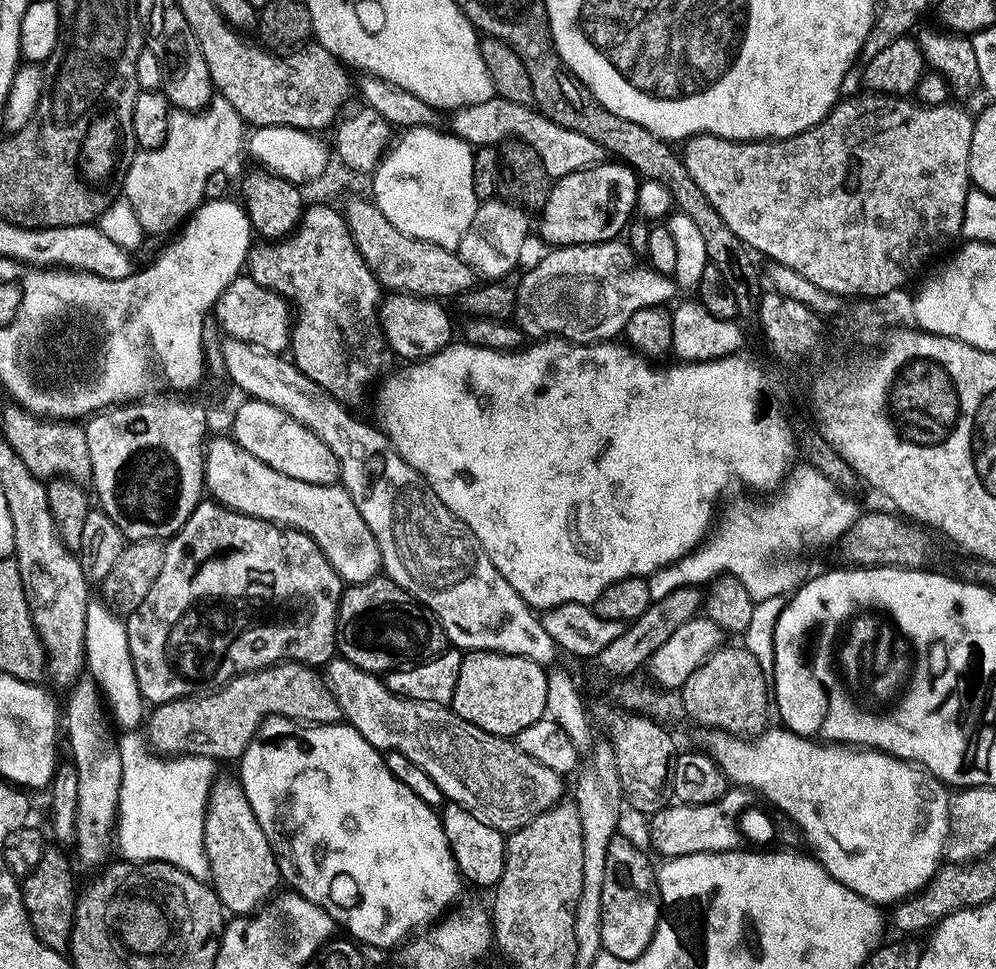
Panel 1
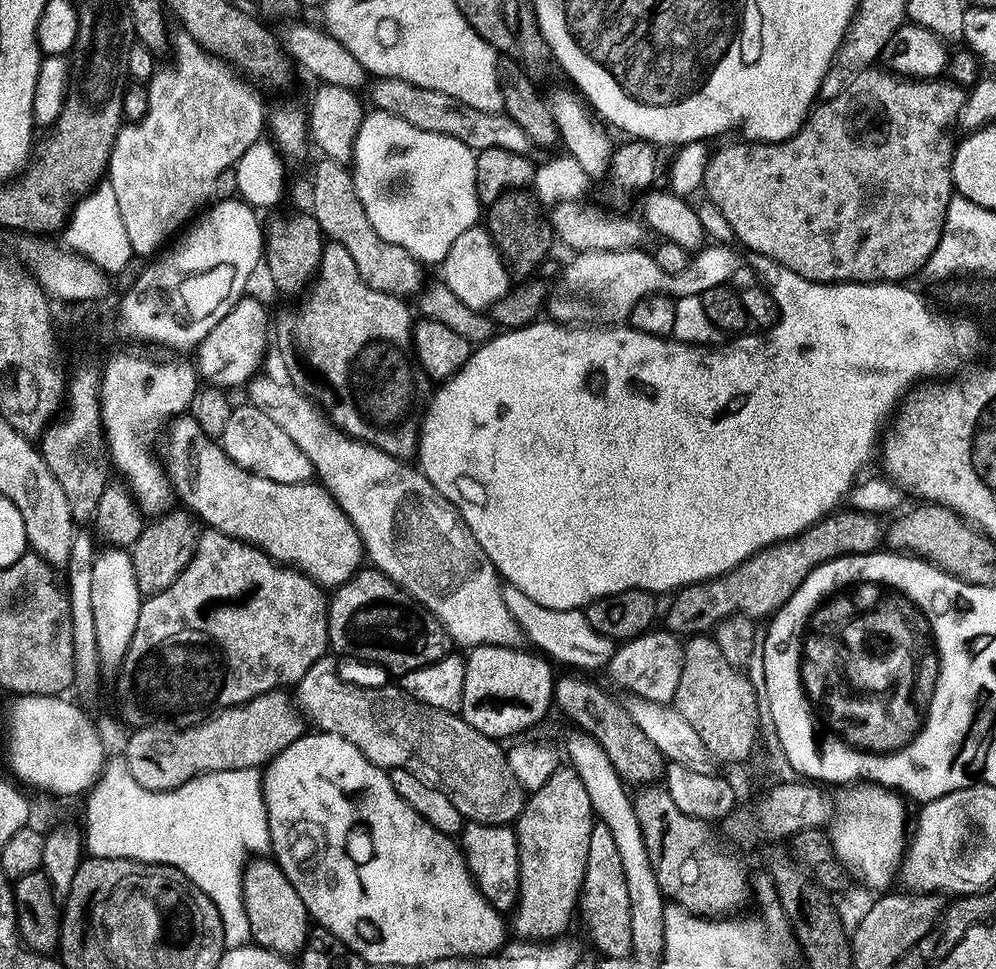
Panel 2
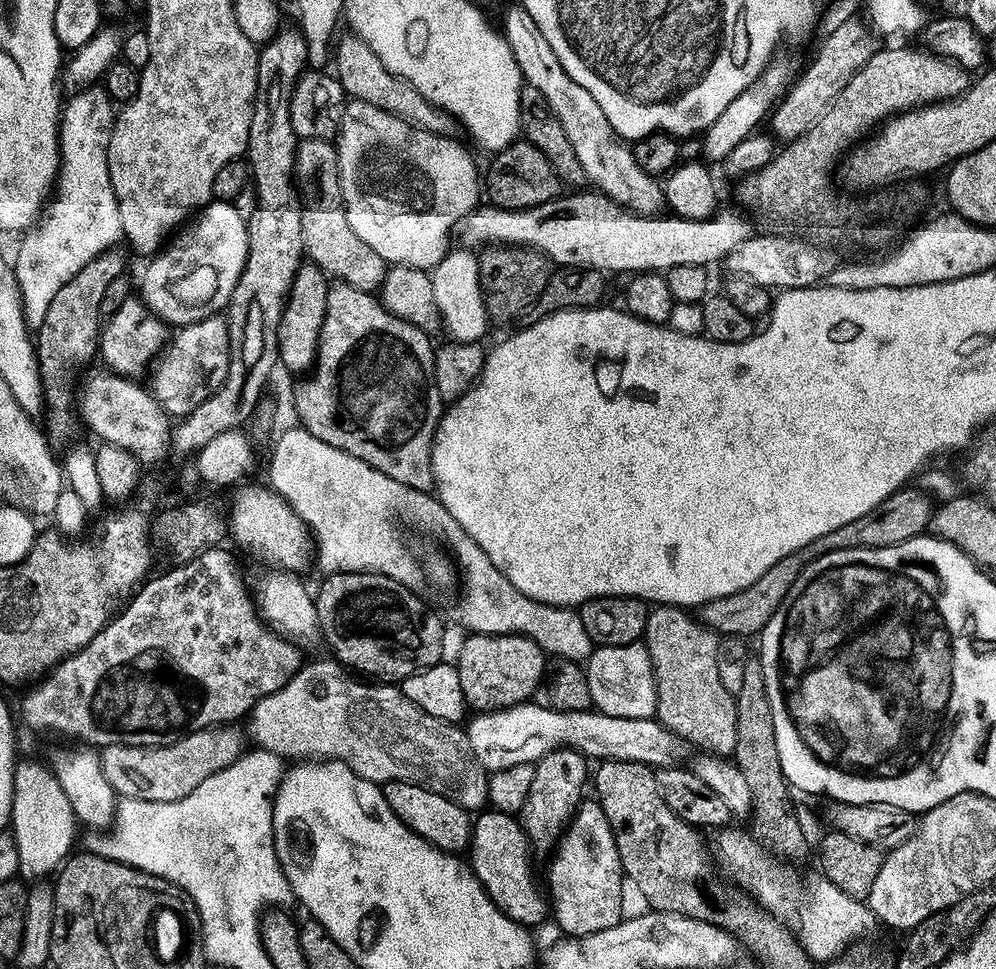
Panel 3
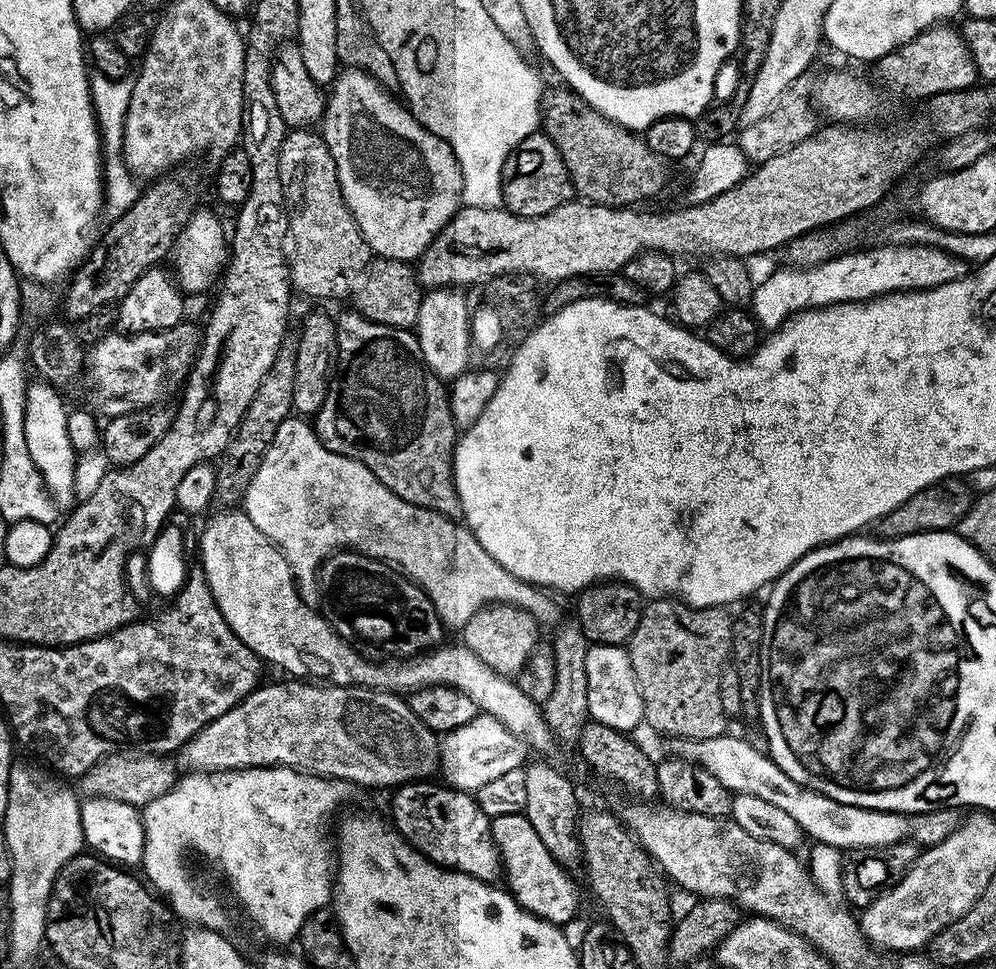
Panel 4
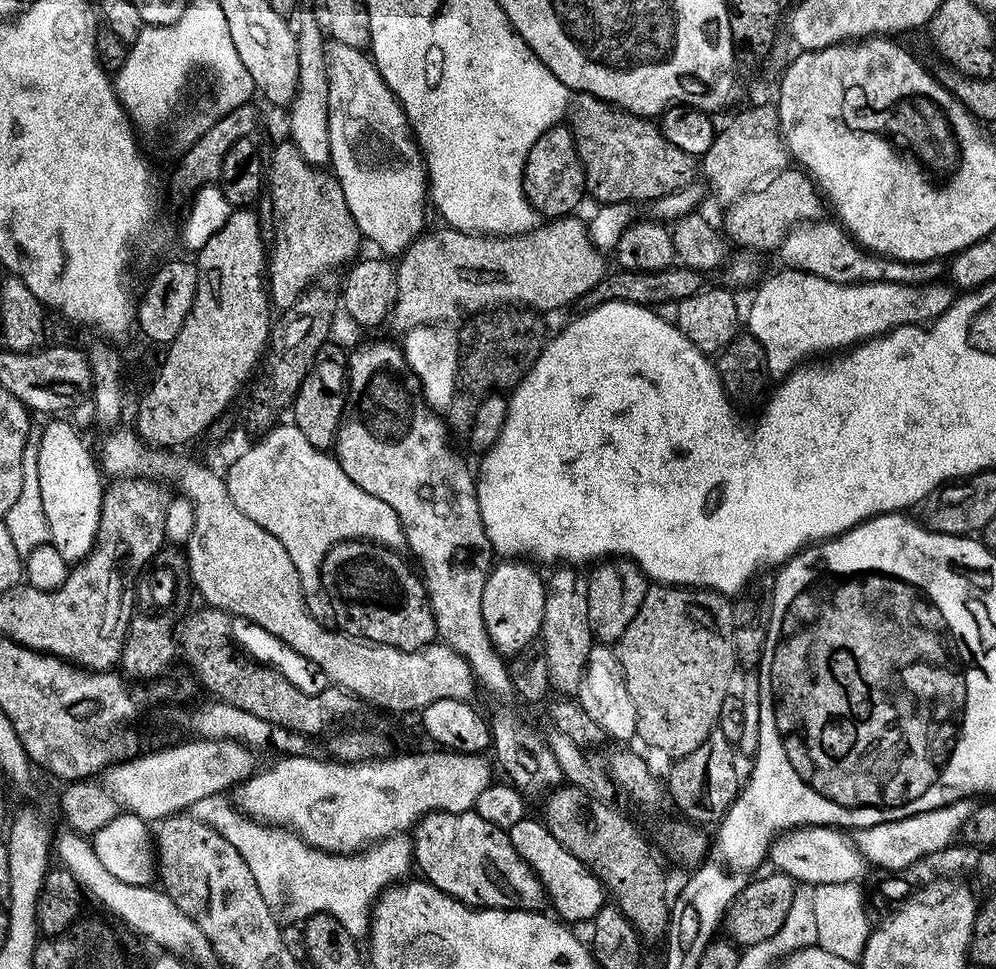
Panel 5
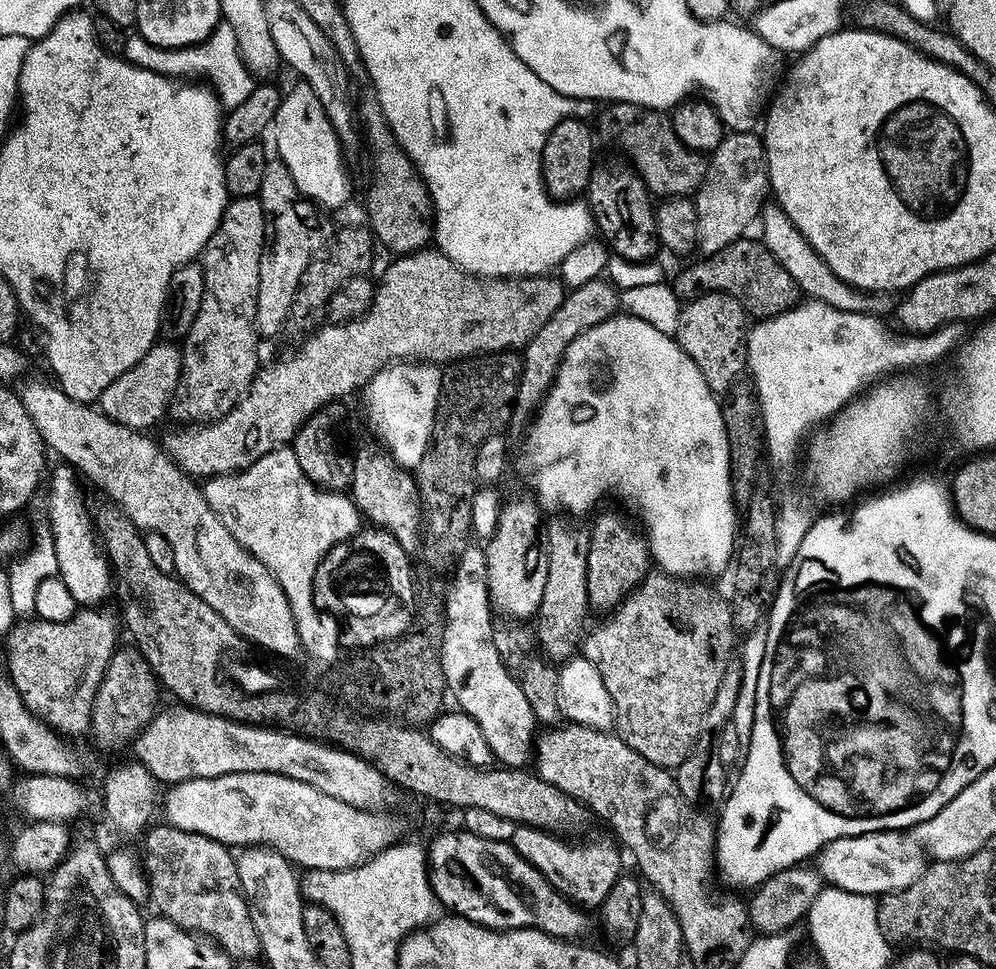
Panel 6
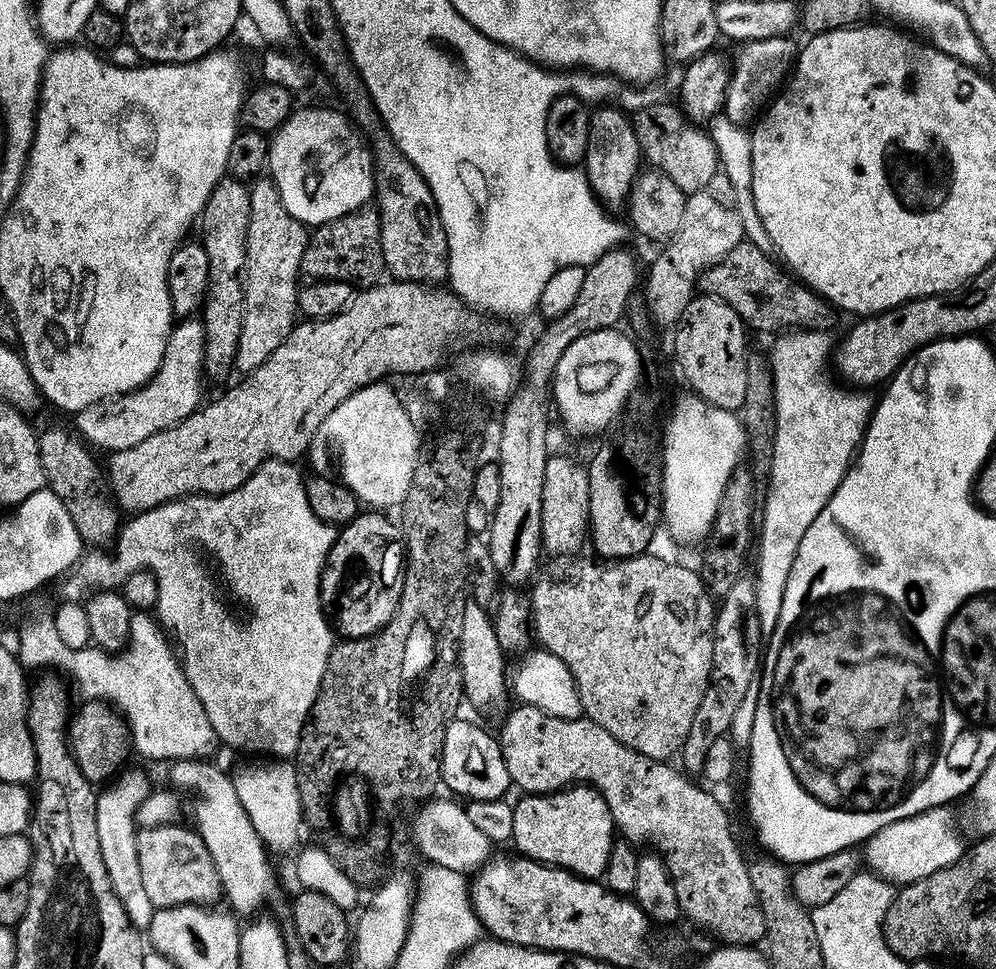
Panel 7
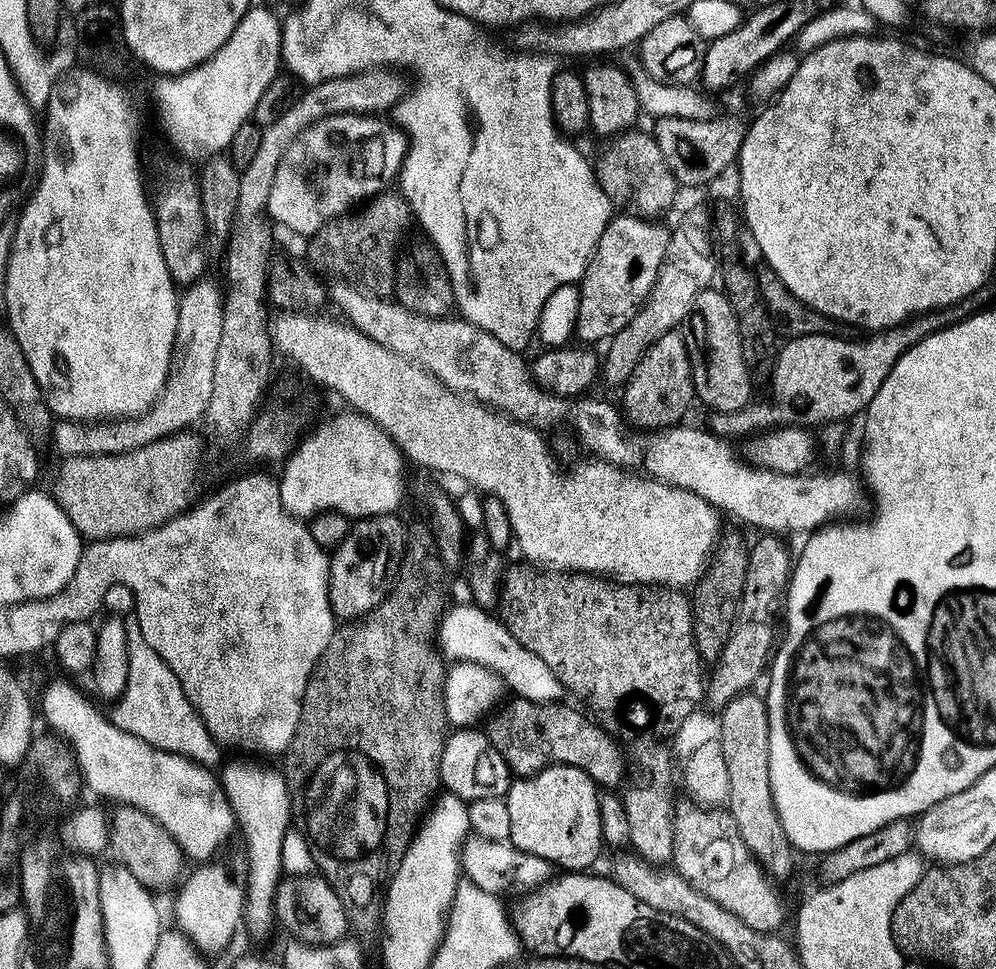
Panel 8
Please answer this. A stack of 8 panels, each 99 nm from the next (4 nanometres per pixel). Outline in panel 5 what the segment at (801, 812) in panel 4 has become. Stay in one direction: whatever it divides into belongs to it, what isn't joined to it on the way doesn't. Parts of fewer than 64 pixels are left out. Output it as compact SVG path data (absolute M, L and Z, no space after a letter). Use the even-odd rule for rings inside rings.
M971 799L955 800L944 808L926 810L910 817L859 829L855 833L854 843L857 850L864 855L865 861L872 863L873 860L880 868L903 870L909 868L916 860L923 860L932 852L940 852L949 847L955 841L952 839L961 835L961 828L971 818L973 811L974 804Z

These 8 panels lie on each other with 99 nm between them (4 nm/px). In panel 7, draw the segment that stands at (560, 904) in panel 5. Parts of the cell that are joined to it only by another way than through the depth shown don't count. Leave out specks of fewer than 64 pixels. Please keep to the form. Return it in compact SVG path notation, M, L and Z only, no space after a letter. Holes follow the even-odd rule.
M578 784L561 788L559 792L547 794L524 794L514 804L514 830L511 843L516 844L515 851L540 864L551 864L553 868L565 868L576 876L600 878L604 876L609 864L609 856L616 841L616 827L609 807L596 788Z

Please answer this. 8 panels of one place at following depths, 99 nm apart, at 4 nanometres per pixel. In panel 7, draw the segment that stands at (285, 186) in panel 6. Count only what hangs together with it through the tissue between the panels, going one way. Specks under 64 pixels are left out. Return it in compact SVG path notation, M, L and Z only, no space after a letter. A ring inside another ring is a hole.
M260 178L250 188L250 216L246 230L246 258L244 259L244 301L242 326L236 343L234 361L241 373L252 372L286 338L294 327L292 312L297 307L296 276L301 275L302 254L308 245L309 229L302 225L282 206L276 183L271 178Z

